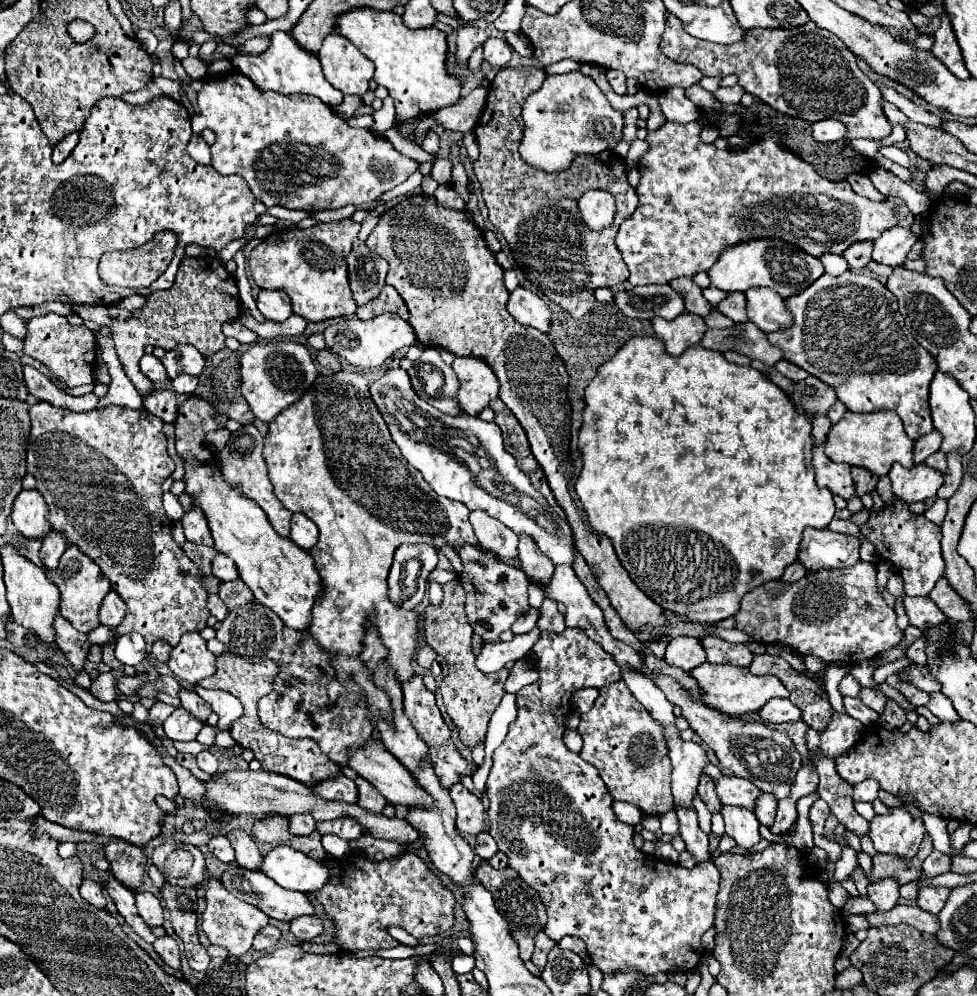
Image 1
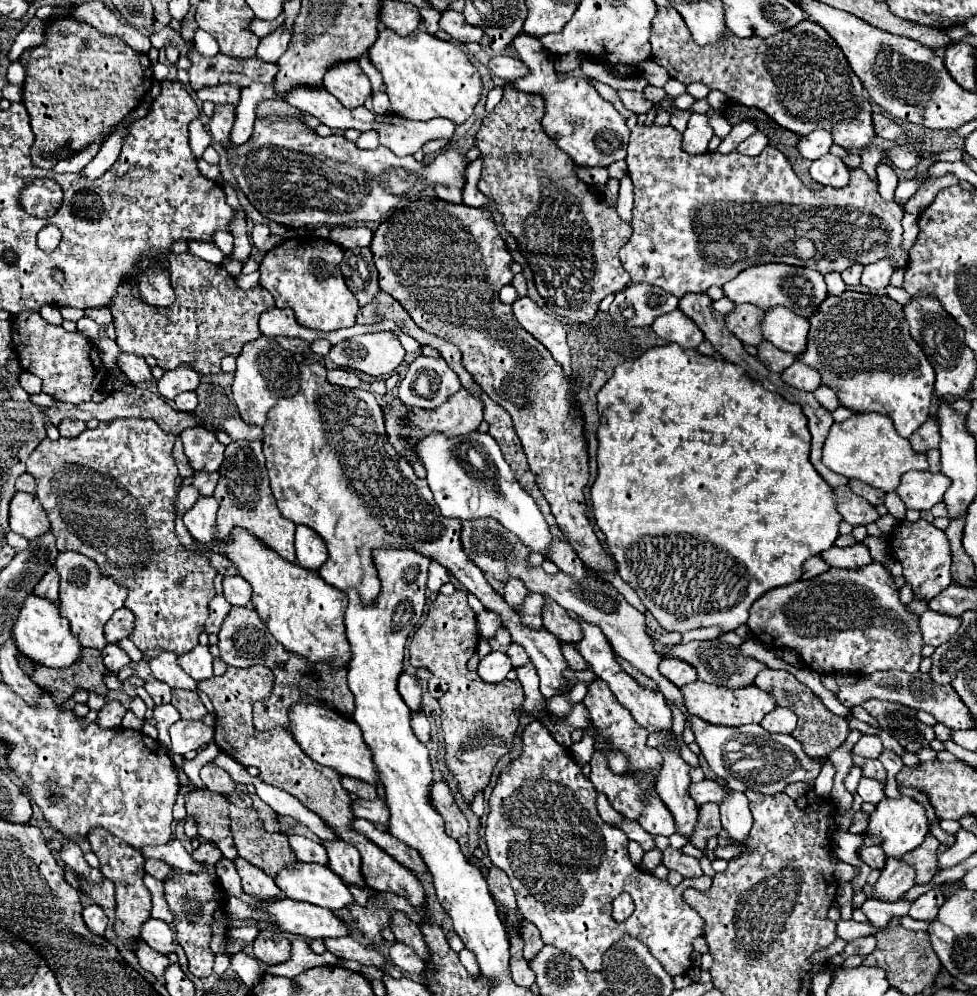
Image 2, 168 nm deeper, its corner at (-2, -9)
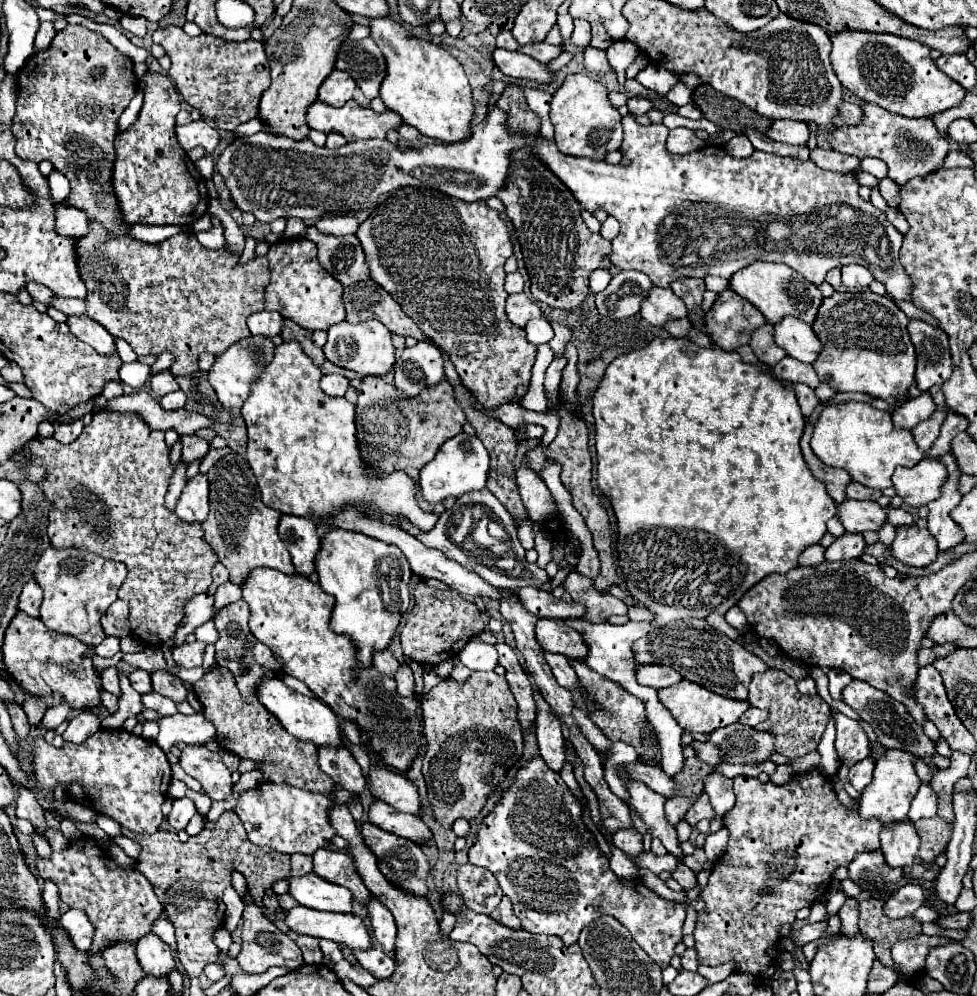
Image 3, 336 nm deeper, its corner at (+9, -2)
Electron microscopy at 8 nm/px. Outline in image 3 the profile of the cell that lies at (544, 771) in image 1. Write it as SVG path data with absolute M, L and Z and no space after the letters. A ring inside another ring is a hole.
M534 755L522 769L518 769L512 785L478 825L476 841L470 847L468 857L472 865L486 867L496 875L504 895L512 901L516 917L522 921L522 929L528 933L556 935L568 947L578 941L580 931L592 921L602 915L612 915L662 969L670 965L674 947L682 941L682 925L688 905L664 899L648 889L640 879L622 879L610 869L608 857L600 849L594 833L582 821L580 799L568 789L560 773L552 771L540 755Z

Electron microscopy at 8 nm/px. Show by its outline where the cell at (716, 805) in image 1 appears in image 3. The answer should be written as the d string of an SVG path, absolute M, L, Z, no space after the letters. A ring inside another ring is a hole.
M702 793L702 795L698 797L698 801L694 803L694 807L690 807L690 811L686 813L684 821L686 821L690 827L696 827L696 823L698 823L700 819L712 819L712 817L714 817L714 809L712 809L712 805L710 805L710 799L708 799L706 793Z

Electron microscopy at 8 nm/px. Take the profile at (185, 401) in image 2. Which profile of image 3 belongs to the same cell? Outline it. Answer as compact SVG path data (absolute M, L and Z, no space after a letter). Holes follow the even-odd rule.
M180 389L168 393L168 395L164 395L164 397L160 399L160 405L162 405L164 409L168 409L168 411L182 409L184 403L186 403L186 395L184 395L184 391L180 391Z

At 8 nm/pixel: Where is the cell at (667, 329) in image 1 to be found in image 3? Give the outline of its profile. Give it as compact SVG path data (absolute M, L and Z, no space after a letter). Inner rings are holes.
M654 287L654 291L650 291L646 301L642 303L640 315L646 323L650 323L654 327L664 327L672 319L686 317L688 309L682 303L682 299L674 295L672 289Z

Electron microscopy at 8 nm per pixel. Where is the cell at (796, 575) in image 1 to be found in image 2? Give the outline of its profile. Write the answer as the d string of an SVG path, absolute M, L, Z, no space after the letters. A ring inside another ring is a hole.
M813 556L813 558L809 558L809 560L803 564L803 580L809 580L809 578L813 578L813 576L819 576L819 574L823 574L823 572L827 572L827 570L829 570L827 562L825 562L821 556Z

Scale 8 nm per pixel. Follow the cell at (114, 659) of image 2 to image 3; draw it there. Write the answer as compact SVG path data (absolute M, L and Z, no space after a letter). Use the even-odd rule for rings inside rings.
M106 637L100 645L94 647L94 651L100 657L114 657L120 651L120 639L118 637Z

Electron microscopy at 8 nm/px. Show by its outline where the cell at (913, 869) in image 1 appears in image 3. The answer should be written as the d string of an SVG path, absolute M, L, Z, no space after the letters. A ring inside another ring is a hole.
M932 817L916 821L914 829L920 837L920 849L918 849L920 863L932 865L934 859L946 851L950 839L950 825L940 817Z

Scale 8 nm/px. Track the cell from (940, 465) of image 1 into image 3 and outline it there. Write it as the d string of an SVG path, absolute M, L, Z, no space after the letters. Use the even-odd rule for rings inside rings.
M936 409L936 413L930 419L926 419L926 423L920 423L920 427L914 427L912 435L914 435L914 441L918 443L918 449L924 453L924 457L928 455L936 437L940 435L940 425L944 417L946 417L946 409Z

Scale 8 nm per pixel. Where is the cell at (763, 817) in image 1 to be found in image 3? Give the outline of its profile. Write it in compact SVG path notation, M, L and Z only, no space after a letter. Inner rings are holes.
M818 769L794 775L790 783L776 785L772 781L762 783L756 777L734 777L736 805L730 815L724 817L724 827L730 831L730 839L724 855L714 863L710 879L700 897L704 909L698 911L696 921L696 953L700 965L724 965L734 963L738 973L750 973L766 979L766 971L774 963L768 953L780 941L780 927L794 923L796 913L802 907L810 907L814 899L820 899L832 881L832 873L838 865L850 865L862 851L880 849L880 823L866 823L858 819L856 811L848 811L836 799L832 781Z

